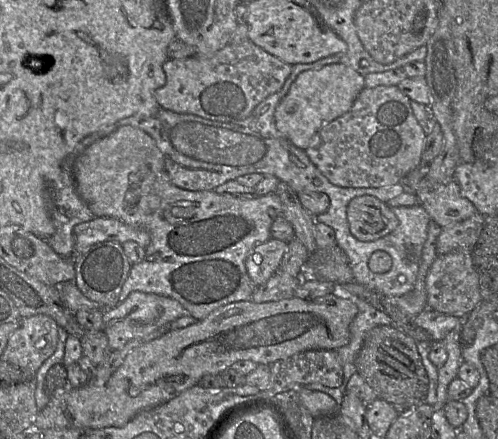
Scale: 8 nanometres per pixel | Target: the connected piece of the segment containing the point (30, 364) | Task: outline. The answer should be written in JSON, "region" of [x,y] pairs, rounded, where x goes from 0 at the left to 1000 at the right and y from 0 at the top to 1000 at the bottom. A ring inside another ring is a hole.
{"region":[[[94,718],[44,724],[38,745],[18,768],[2,818],[72,852],[112,797],[116,747],[116,736]]]}

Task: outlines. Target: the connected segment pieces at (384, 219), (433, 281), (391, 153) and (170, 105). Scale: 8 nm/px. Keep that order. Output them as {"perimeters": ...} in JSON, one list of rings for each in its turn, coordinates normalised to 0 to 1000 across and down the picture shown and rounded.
{"perimeters":[[[[743,444],[715,449],[701,460],[697,503],[705,533],[729,551],[773,540],[801,508],[797,492],[773,460]]],[[[910,574],[882,581],[855,629],[853,658],[863,704],[914,722],[946,713],[968,686],[964,631],[950,604],[948,579]]],[[[755,196],[749,200],[733,198],[721,212],[713,226],[705,248],[691,262],[675,269],[673,273],[651,285],[624,317],[618,335],[612,339],[612,346],[624,369],[641,385],[641,390],[657,405],[657,410],[669,421],[693,428],[761,428],[791,419],[807,417],[811,405],[825,392],[829,385],[847,374],[847,349],[853,333],[855,305],[849,292],[841,285],[835,273],[827,246],[825,246],[825,226],[815,219],[797,196]]],[[[504,93],[454,103],[422,130],[388,123],[359,137],[337,134],[327,144],[325,155],[333,185],[325,198],[309,210],[311,226],[323,246],[464,282],[476,282],[498,271],[524,232],[562,210],[586,164],[586,148],[544,125]]]]}

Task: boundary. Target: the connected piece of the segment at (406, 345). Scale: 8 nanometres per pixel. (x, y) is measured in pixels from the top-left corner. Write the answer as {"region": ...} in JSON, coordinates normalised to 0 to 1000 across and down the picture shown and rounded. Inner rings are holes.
{"region":[[[755,743],[741,752],[715,815],[717,847],[753,888],[759,907],[785,918],[799,936],[853,916],[861,861],[847,827],[837,777],[791,743]]]}

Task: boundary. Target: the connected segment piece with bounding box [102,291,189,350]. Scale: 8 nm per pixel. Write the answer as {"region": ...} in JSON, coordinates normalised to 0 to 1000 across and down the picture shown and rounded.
{"region":[[[267,663],[247,688],[209,706],[205,724],[217,784],[225,797],[235,797],[259,777],[287,768],[335,736],[376,718],[380,711],[351,681],[309,667]]]}

